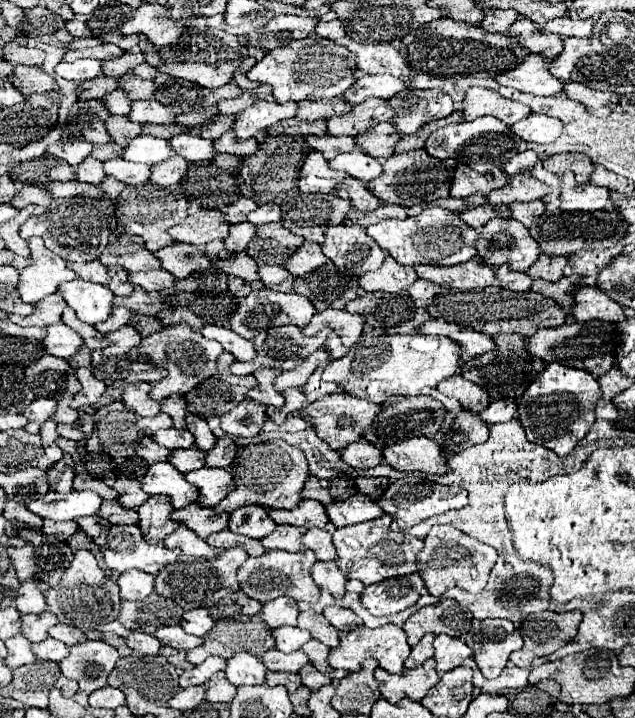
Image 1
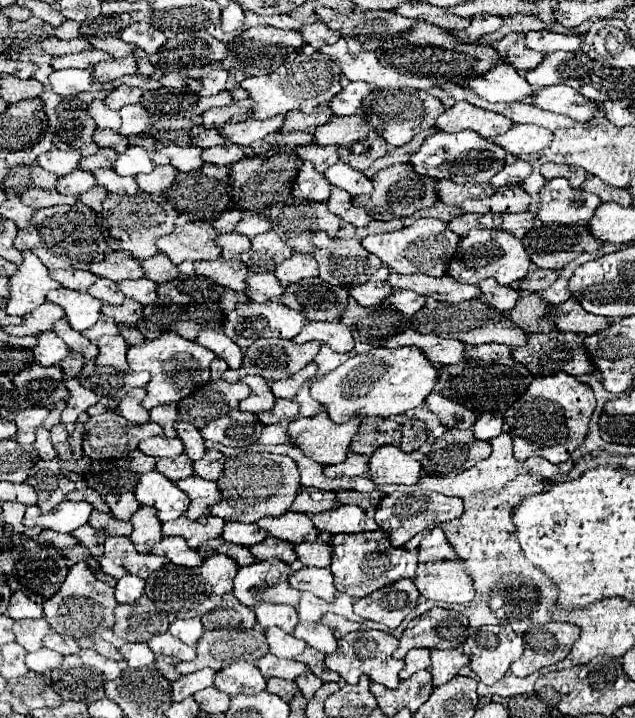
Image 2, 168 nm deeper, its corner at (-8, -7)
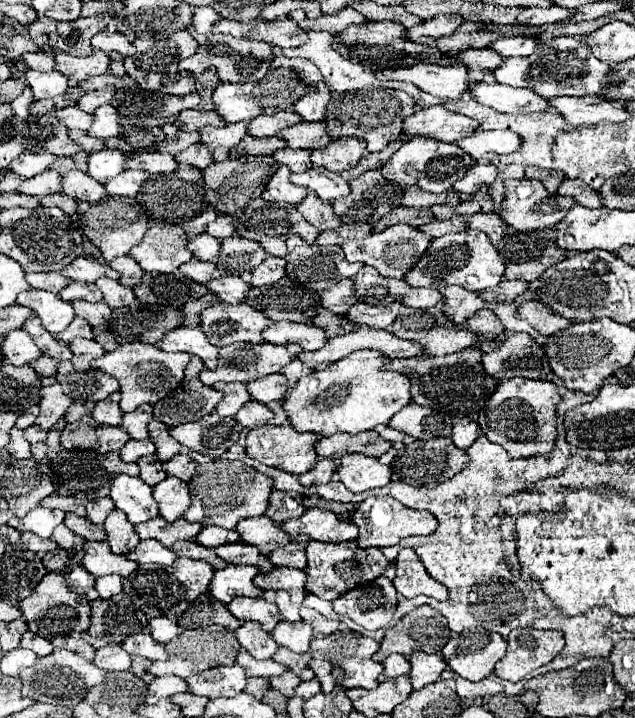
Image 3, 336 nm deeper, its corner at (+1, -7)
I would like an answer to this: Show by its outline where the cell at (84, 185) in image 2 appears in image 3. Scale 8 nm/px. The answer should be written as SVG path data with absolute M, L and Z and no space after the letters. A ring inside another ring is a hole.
M43 170L41 174L27 178L19 184L19 192L21 194L29 194L29 196L43 196L43 194L55 194L59 192L59 182L61 182L61 174L55 170Z

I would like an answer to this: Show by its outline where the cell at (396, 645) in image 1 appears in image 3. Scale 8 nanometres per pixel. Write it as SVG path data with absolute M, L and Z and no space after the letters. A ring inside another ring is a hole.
M345 630L345 632L333 632L325 638L319 638L319 640L311 640L311 646L309 646L309 654L311 654L311 662L309 662L309 668L315 672L319 684L321 684L321 692L323 694L329 694L333 688L335 688L335 678L331 676L333 668L343 668L345 670L345 676L341 680L341 686L343 688L375 688L379 682L377 682L377 676L381 674L383 666L379 662L373 662L371 656L379 650L379 642L371 640L371 638L365 638L353 630Z

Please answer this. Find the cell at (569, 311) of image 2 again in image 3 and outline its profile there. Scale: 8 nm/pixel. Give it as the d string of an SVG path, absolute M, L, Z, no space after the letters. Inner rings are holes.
M537 300L523 302L517 308L517 316L527 320L539 334L545 334L545 336L555 334L561 328L567 328L567 324L571 324L567 318L547 312L547 308L543 308L543 304L537 304Z

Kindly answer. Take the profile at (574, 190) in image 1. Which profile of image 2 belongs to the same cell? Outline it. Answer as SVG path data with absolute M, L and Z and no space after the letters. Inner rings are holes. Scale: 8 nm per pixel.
M554 178L540 190L540 212L536 214L544 224L586 224L592 220L602 200L596 194L576 190L566 178Z

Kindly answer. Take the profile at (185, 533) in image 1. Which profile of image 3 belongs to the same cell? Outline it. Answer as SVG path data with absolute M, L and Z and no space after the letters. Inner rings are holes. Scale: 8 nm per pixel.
M141 540L129 554L127 554L129 560L137 562L137 564L147 564L147 562L153 562L153 564L161 564L161 566L167 566L167 564L173 564L175 562L175 552L165 548L163 544L159 544L157 540Z

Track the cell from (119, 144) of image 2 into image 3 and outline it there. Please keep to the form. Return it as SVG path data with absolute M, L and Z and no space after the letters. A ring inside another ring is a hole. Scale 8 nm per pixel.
M71 130L71 132L69 132L69 138L71 138L83 152L87 152L87 154L99 152L99 150L103 148L103 142L101 142L99 138L91 138L91 136L87 136L85 132L81 132L81 130Z

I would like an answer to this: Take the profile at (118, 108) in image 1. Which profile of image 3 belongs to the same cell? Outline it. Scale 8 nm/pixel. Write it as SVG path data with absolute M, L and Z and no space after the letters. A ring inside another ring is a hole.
M65 106L61 110L55 110L55 116L59 118L61 124L65 124L69 130L79 128L79 130L87 130L91 126L91 114L81 112L77 106Z

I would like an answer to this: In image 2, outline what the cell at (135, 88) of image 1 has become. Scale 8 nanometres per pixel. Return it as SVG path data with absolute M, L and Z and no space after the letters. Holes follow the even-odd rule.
M120 86L120 88L112 90L104 100L106 100L106 104L108 104L112 110L120 110L122 106L140 102L140 98L142 98L142 90L130 88L130 86Z

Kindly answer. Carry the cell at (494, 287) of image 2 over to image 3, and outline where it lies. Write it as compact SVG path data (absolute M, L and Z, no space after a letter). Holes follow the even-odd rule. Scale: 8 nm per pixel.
M447 286L441 290L441 294L443 294L443 314L455 324L461 324L465 322L465 318L475 314L477 312L475 306L483 306L483 300L479 300L477 292L465 292L463 288Z

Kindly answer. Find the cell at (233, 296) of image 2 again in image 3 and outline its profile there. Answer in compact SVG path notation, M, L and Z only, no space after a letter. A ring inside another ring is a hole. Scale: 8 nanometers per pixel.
M203 298L187 302L183 306L183 322L181 322L181 326L187 326L187 328L199 326L199 312L201 310L203 310Z

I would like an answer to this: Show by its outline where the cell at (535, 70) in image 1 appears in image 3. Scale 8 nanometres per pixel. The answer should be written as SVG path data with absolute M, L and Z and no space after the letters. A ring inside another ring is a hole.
M419 62L405 68L385 68L377 72L377 78L409 82L419 90L439 98L459 98L463 92L467 92L467 68L463 66L439 66Z

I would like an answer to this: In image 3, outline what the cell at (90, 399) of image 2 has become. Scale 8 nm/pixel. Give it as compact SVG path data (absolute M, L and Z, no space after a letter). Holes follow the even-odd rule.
M53 384L53 386L45 386L39 390L39 416L35 420L35 426L43 428L43 430L49 430L57 424L59 418L63 418L65 410L71 406L71 398L67 398L61 390L59 384Z

